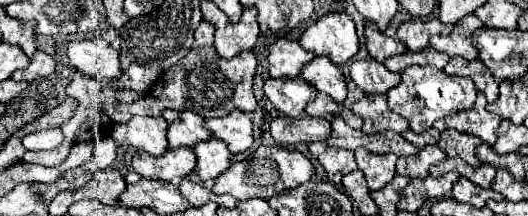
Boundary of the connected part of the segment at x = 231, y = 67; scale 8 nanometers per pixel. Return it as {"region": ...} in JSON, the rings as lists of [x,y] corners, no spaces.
{"region":[[[202,21],[194,31],[194,43],[186,53],[186,57],[182,57],[176,65],[172,65],[166,73],[158,77],[158,81],[148,91],[148,97],[134,103],[116,103],[116,105],[106,103],[104,111],[114,123],[124,123],[134,115],[160,117],[160,113],[168,107],[176,111],[188,109],[204,119],[224,117],[234,109],[250,113],[256,109],[256,99],[252,93],[254,73],[256,73],[254,53],[242,51],[232,59],[220,59],[214,49],[214,25]]]}

